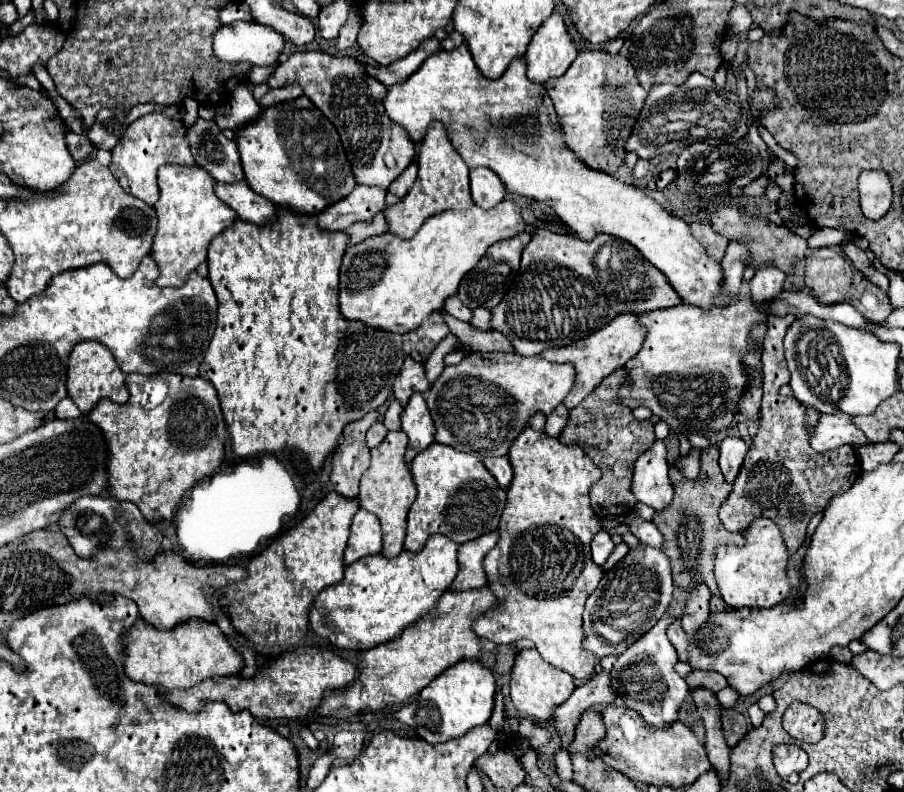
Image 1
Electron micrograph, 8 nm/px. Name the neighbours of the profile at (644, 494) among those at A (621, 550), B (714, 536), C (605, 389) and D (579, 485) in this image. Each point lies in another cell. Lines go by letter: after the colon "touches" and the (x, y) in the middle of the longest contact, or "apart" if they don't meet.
A: apart
B: touches (672, 488)
C: touches (633, 471)
D: apart

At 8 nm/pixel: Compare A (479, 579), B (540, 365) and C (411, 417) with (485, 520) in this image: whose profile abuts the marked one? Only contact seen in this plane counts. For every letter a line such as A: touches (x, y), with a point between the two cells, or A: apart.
A: touches (479, 536)
B: touches (459, 450)
C: touches (420, 451)

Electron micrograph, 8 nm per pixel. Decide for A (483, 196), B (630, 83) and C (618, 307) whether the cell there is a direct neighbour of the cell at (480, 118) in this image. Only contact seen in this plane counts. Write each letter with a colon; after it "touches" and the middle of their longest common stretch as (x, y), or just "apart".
A: touches (495, 173)
B: touches (566, 143)
C: touches (638, 252)

